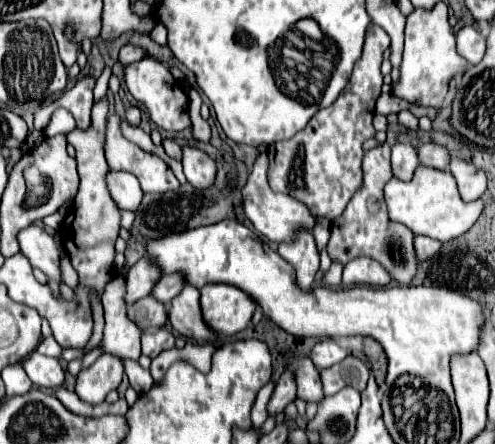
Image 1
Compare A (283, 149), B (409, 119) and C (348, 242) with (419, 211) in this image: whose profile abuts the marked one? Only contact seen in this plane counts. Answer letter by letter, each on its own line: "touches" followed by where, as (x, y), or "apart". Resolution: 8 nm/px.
A: apart
B: apart
C: touches (387, 211)

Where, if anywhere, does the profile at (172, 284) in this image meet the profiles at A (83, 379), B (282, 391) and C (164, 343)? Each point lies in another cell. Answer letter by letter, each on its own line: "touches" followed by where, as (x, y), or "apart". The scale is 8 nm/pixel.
A: apart
B: apart
C: apart

